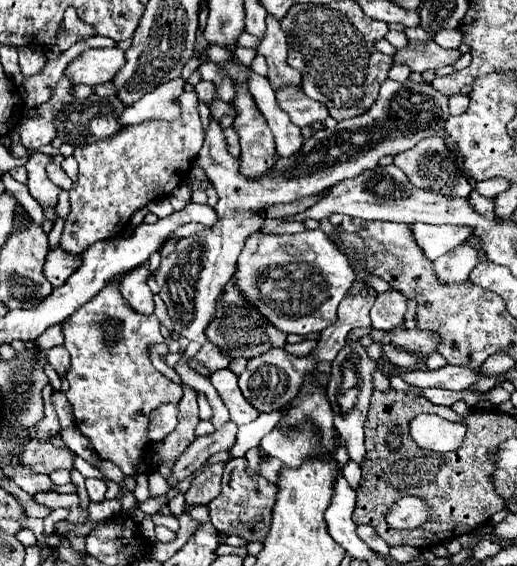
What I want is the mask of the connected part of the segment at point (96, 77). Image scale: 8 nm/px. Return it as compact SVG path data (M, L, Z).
M88 49L66 65L64 75L74 83L94 87L110 81L124 63L126 59L122 49Z

